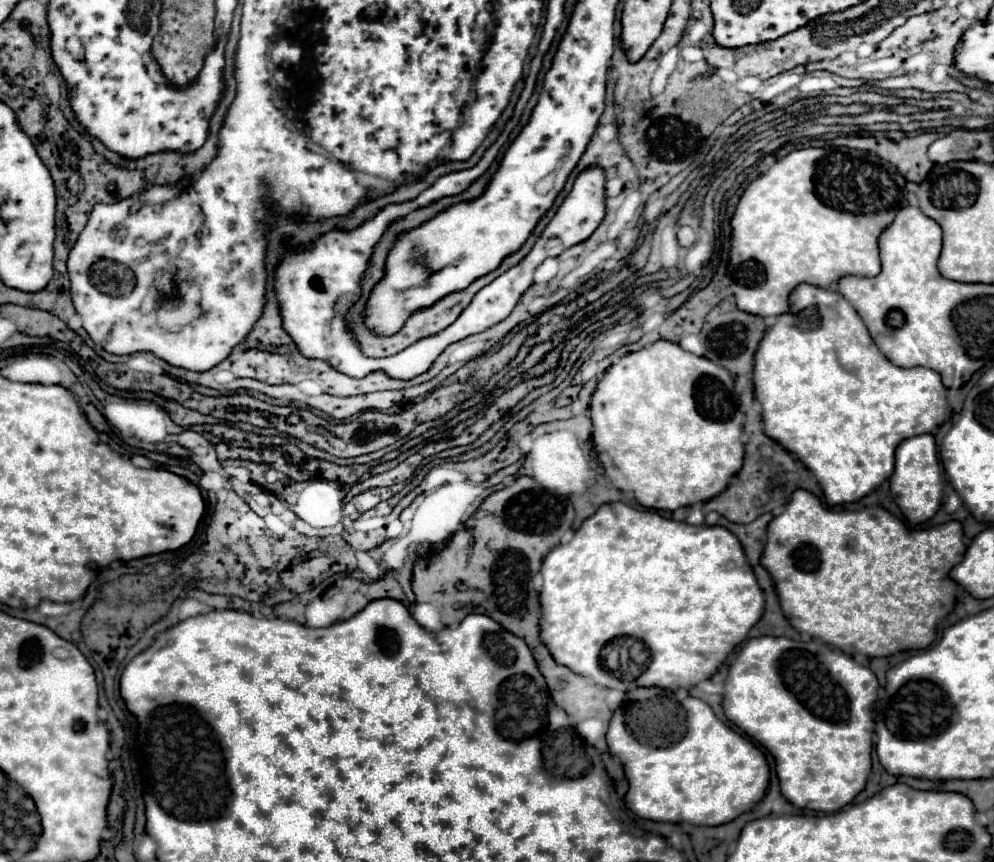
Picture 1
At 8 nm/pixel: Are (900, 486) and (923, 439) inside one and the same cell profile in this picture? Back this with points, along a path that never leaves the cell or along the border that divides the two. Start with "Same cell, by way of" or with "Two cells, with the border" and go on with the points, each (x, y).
Same cell, by way of (900, 468), (903, 456)

